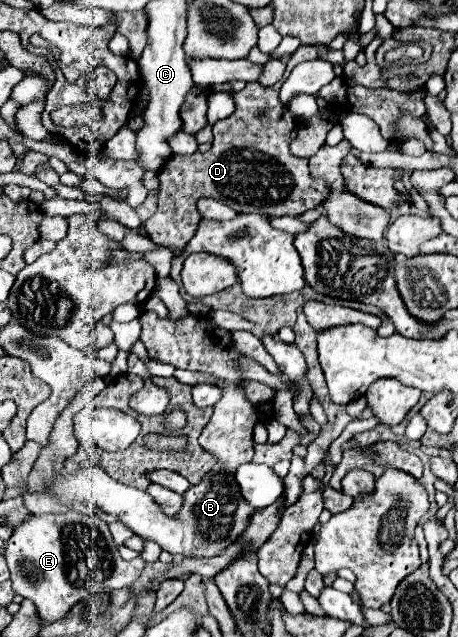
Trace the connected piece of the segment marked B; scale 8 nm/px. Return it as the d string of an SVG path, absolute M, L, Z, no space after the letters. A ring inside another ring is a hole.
M144 311L140 315L140 325L142 325L142 343L146 345L146 351L148 351L148 357L152 361L160 361L160 363L170 363L174 365L176 369L188 369L188 371L202 371L206 375L212 377L212 381L206 381L206 383L212 383L216 387L222 389L222 397L220 401L214 405L214 413L212 413L212 419L208 421L208 425L204 427L202 435L198 437L198 443L202 449L206 449L210 455L216 457L216 465L210 469L208 475L204 475L204 479L190 487L184 495L184 505L182 509L174 515L174 517L168 517L160 511L158 503L146 493L146 491L140 491L140 489L134 489L134 487L128 487L128 485L122 485L118 481L114 481L110 475L106 475L104 469L100 467L88 467L88 469L82 469L78 471L76 475L70 475L70 473L64 473L64 475L56 475L54 477L54 487L52 491L58 493L58 499L62 503L66 503L68 507L72 507L74 503L82 501L82 503L94 503L98 505L102 511L106 513L112 513L112 515L118 515L120 521L130 527L136 535L140 537L148 537L156 543L162 545L162 549L166 549L168 553L172 555L190 555L190 557L216 557L220 555L230 543L238 541L240 535L246 531L248 527L248 521L250 517L254 515L254 507L250 507L246 503L246 499L242 499L242 493L240 493L240 487L236 483L236 469L242 465L242 463L248 463L254 455L254 441L252 441L252 429L254 425L258 423L258 417L256 417L256 409L254 405L246 399L246 393L242 389L242 383L244 381L250 381L248 377L244 377L240 373L240 351L236 351L234 343L232 343L232 333L230 331L218 331L216 327L212 327L204 317L196 317L196 315L186 315L182 319L170 319L170 317L164 317L160 319L154 311Z

